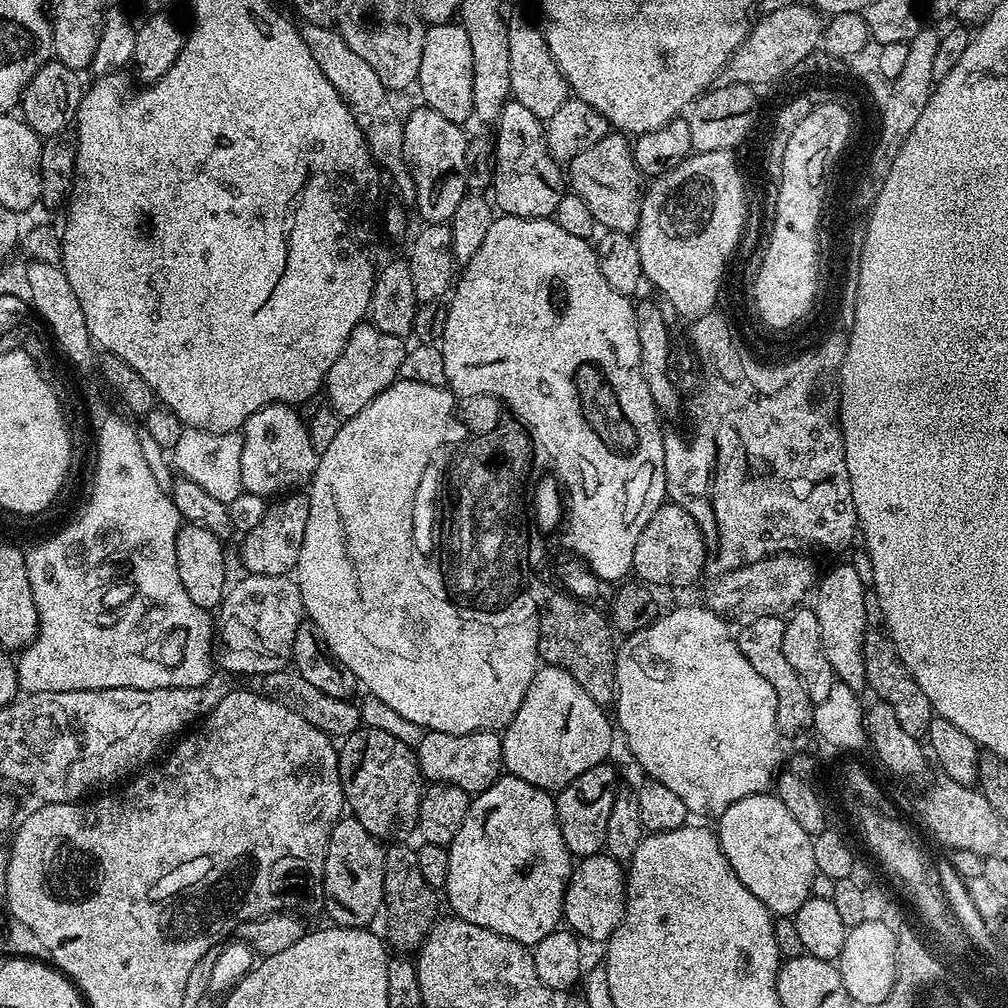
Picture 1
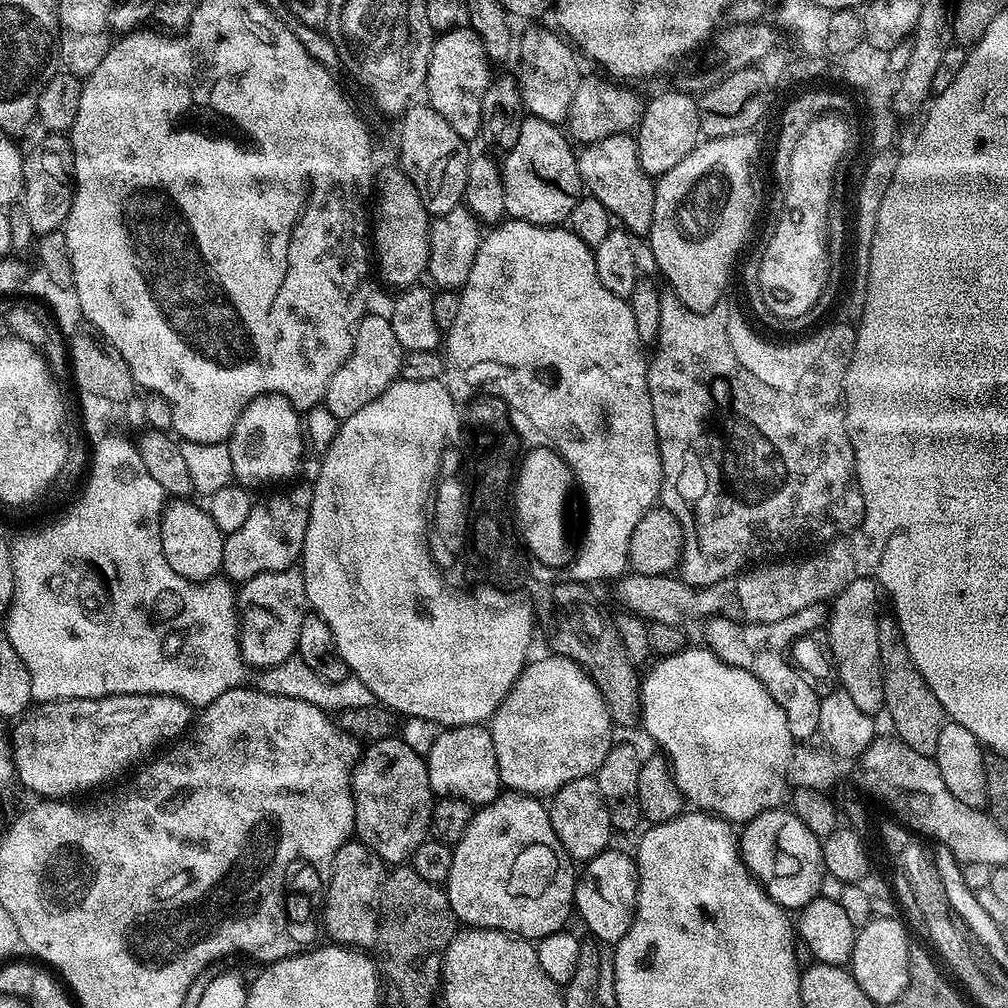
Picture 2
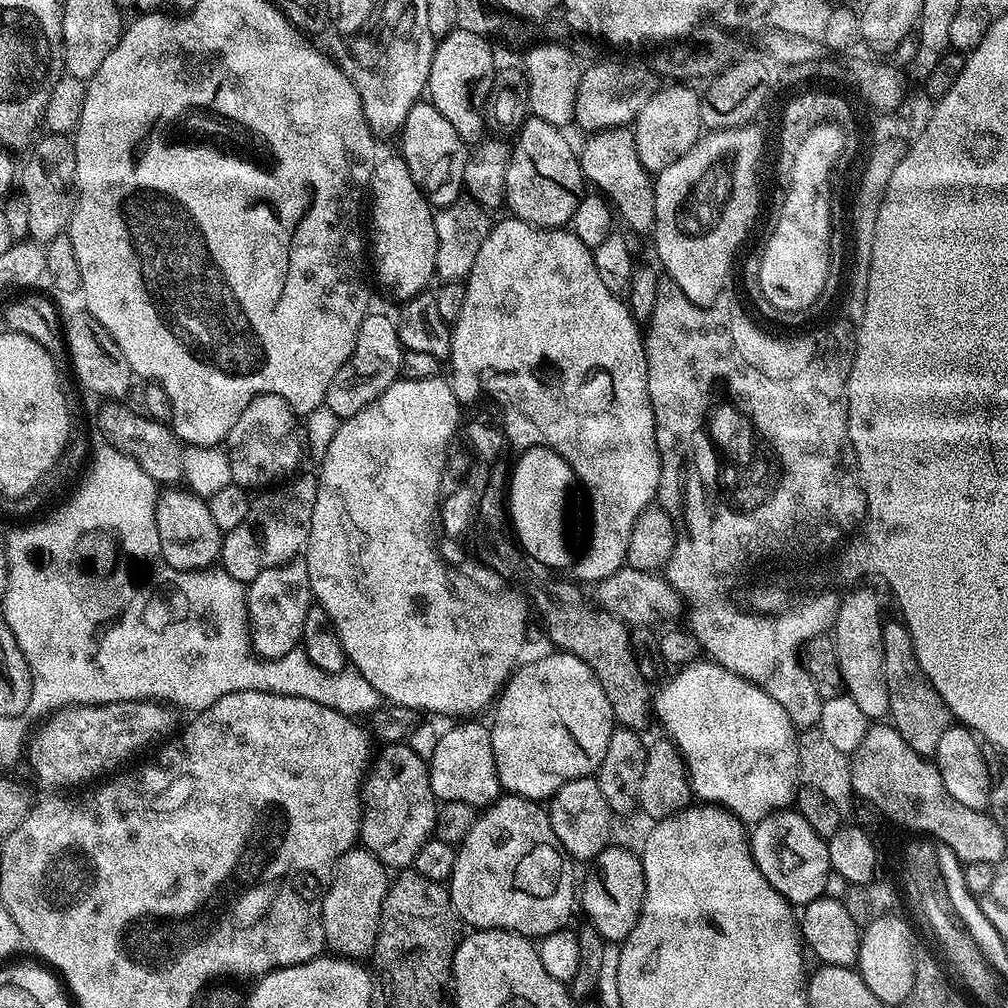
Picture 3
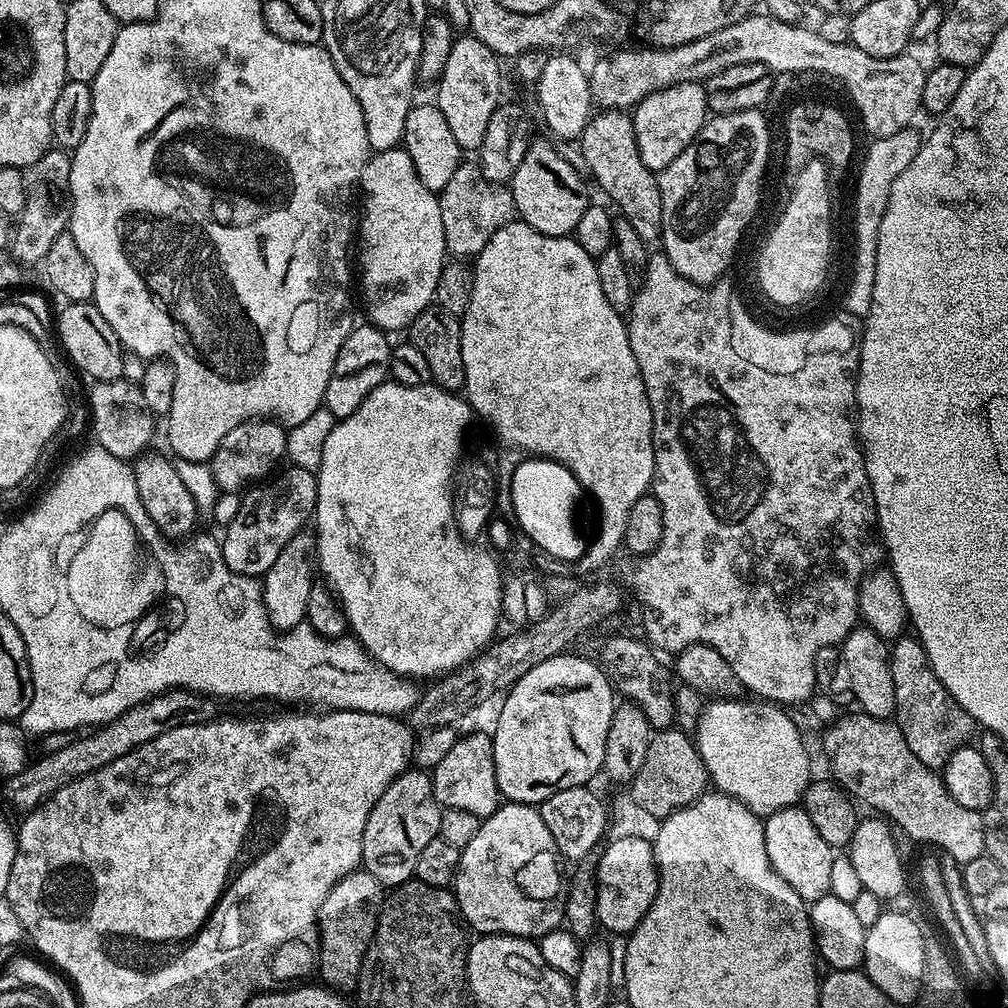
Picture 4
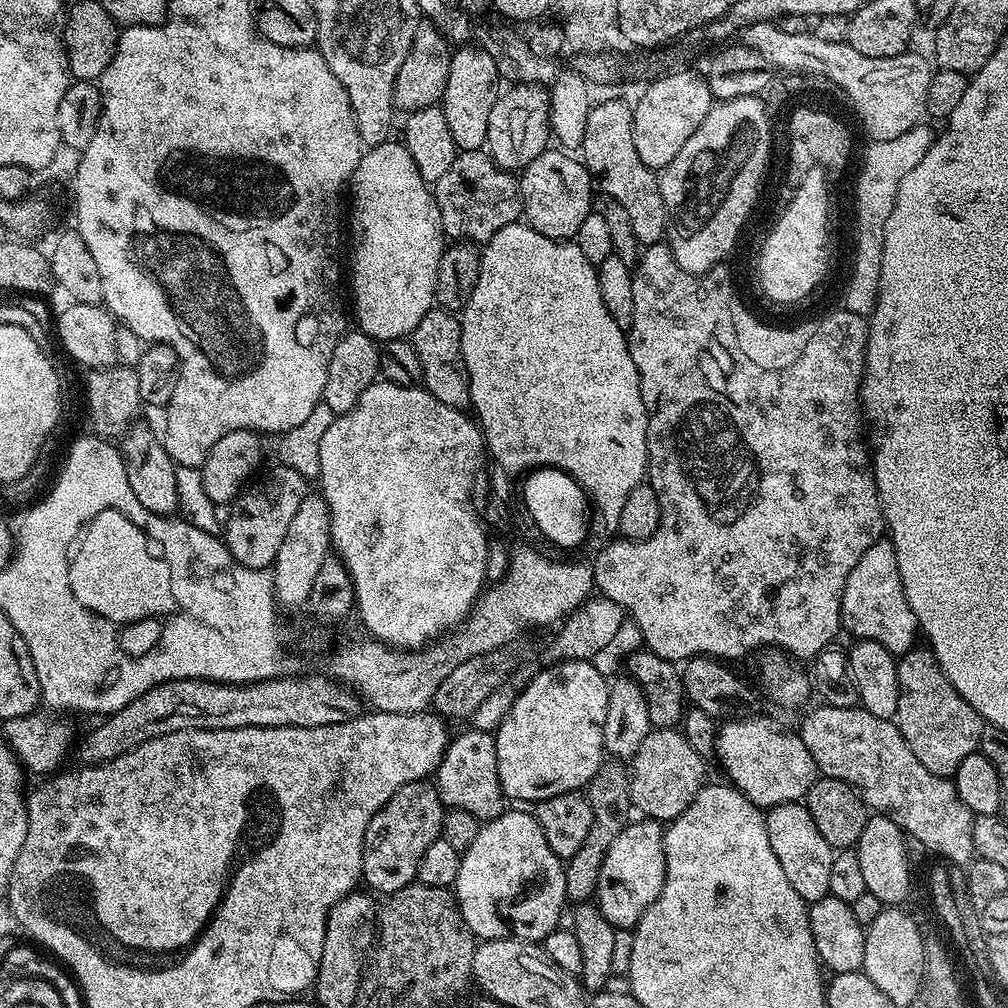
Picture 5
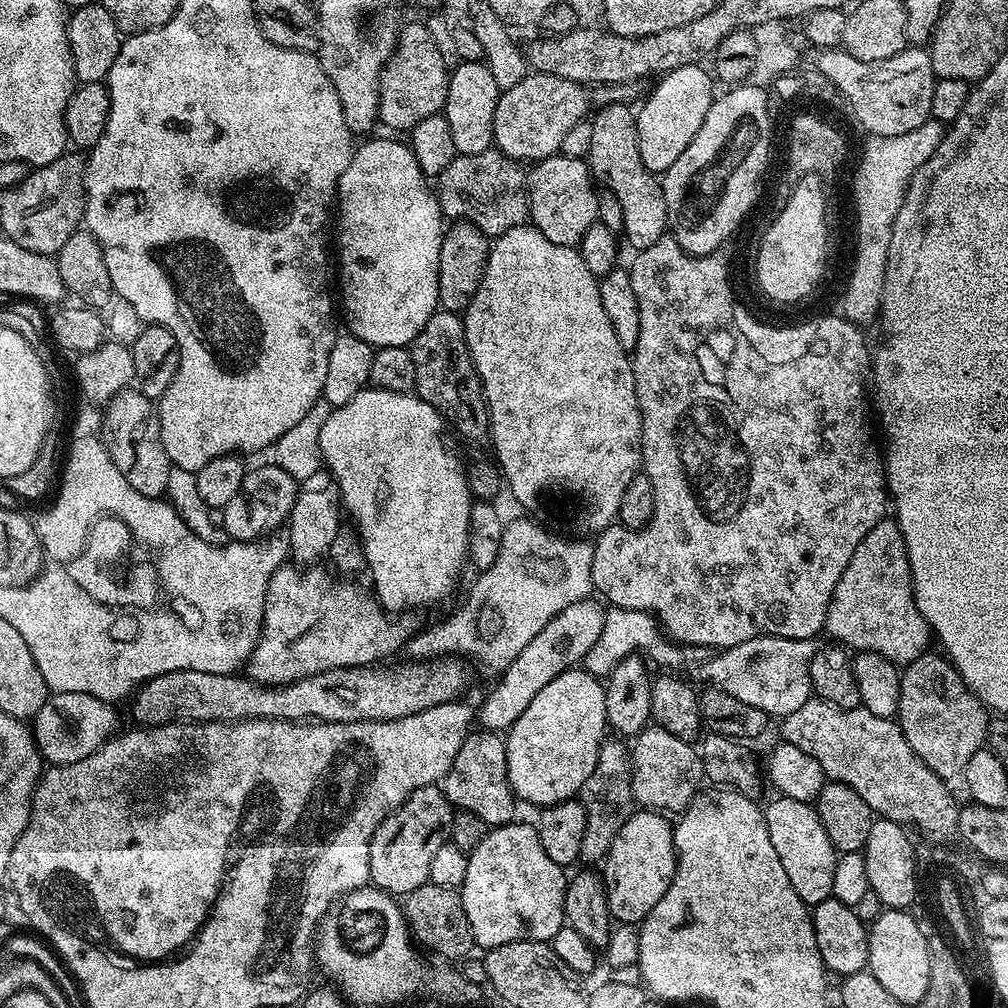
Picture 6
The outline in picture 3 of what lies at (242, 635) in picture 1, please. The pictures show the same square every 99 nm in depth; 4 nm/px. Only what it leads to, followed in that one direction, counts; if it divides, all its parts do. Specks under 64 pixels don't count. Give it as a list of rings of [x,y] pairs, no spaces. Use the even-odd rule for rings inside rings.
[[[293,558],[270,570],[262,570],[258,578],[247,585],[248,622],[252,634],[252,650],[266,660],[277,660],[301,643],[302,626],[306,614],[313,607],[314,597],[303,558]]]

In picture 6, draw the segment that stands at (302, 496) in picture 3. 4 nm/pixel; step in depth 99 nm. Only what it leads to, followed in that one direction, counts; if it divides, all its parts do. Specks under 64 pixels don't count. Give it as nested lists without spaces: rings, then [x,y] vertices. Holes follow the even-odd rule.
[[[268,462],[261,468],[249,467],[242,478],[242,486],[238,486],[238,494],[234,494],[234,498],[230,498],[230,502],[222,510],[222,526],[232,540],[259,541],[275,529],[272,527],[279,520],[280,523],[287,521],[292,513],[297,491],[297,480],[286,474],[286,470],[282,470],[275,462]]]

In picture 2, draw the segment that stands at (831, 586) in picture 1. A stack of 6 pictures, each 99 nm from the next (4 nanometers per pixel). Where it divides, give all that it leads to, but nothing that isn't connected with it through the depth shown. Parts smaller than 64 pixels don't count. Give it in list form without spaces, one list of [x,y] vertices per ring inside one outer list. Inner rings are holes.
[[[858,576],[847,581],[848,585],[841,587],[837,591],[834,599],[831,601],[832,612],[827,613],[826,629],[828,628],[828,636],[826,635],[826,643],[829,653],[832,657],[834,665],[834,676],[839,687],[844,689],[846,694],[850,694],[851,701],[862,710],[869,714],[876,714],[884,708],[884,683],[882,682],[882,674],[880,673],[880,651],[878,650],[878,611],[876,612],[876,592],[878,593],[878,585],[875,579]]]

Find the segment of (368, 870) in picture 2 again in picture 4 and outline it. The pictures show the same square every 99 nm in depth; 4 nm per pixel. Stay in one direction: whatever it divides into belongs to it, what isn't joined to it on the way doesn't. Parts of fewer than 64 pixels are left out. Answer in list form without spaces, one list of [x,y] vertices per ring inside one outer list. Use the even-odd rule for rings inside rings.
[[[357,870],[346,874],[326,894],[326,902],[320,907],[320,950],[318,953],[318,973],[325,985],[336,990],[345,990],[357,983],[364,965],[364,955],[368,952],[378,926],[380,911],[386,895],[385,885],[374,874]]]

